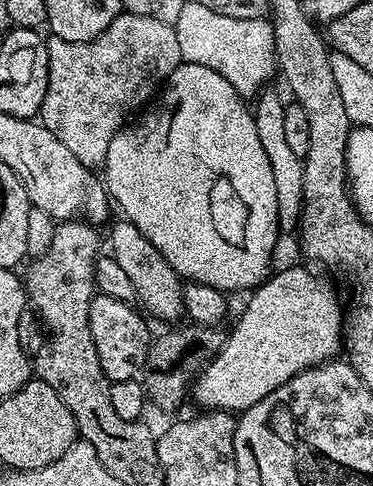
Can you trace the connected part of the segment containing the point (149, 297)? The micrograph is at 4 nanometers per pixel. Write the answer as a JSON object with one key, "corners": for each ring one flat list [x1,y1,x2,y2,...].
{"corners":[[114,222,108,228,110,231,109,239,107,235,107,247,113,250,110,251,111,258,119,261,119,266,127,272,127,277,131,277,131,285,135,285,137,303,146,312,149,310,157,319,180,320,177,318,182,318,183,315,181,305,183,280,181,276,175,273,175,269,171,269,171,265,167,265,167,261,163,261,163,253,159,253,159,249,155,249,155,245,151,245,151,241,147,241,147,237,143,237,143,233,139,233,139,229,135,229,133,223,120,222,117,224]]}

